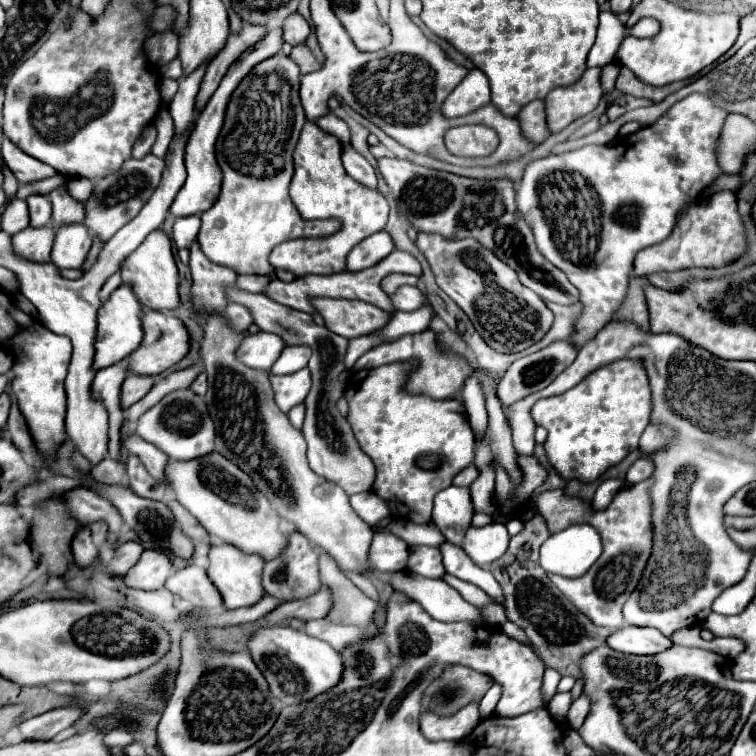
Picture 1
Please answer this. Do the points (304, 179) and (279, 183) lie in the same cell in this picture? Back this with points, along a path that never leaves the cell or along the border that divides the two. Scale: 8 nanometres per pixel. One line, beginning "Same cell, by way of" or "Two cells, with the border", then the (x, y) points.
Two cells, with the border (339, 222), (337, 219), (305, 220), (299, 214), (295, 203), (291, 200), (290, 185), (294, 176), (293, 152), (295, 151), (301, 130), (305, 125)

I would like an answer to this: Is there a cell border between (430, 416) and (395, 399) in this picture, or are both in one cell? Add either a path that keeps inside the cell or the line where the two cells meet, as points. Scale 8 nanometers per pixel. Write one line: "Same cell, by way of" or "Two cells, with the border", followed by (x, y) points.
Same cell, by way of (405, 419)

